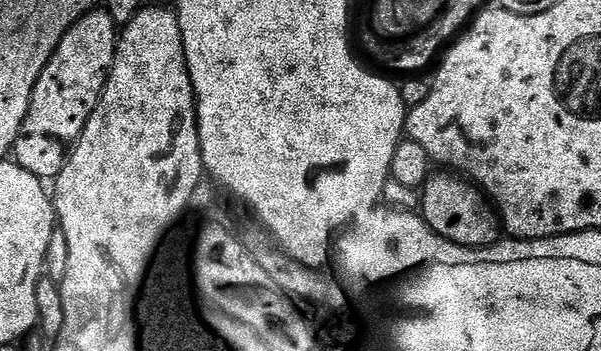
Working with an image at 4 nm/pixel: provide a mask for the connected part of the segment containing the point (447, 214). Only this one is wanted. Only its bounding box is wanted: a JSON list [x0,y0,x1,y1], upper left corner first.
[420,175,500,248]

